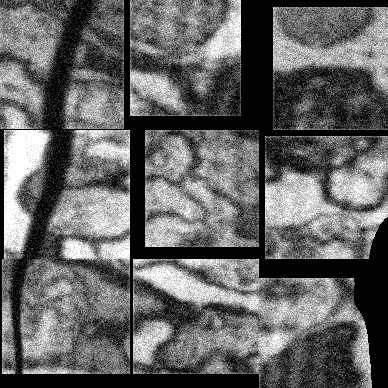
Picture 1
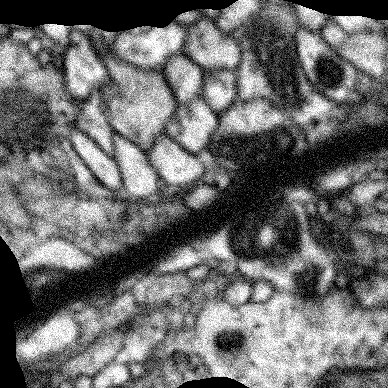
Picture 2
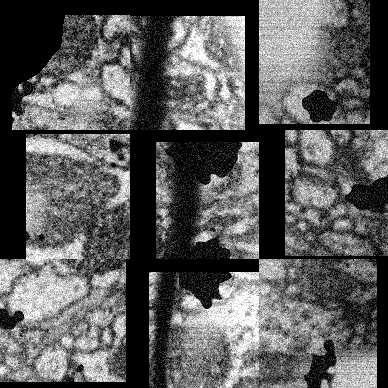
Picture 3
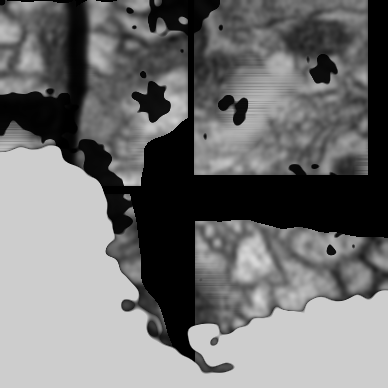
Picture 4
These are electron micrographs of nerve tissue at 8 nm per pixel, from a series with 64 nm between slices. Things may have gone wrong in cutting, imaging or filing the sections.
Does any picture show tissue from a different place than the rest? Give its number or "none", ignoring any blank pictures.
1

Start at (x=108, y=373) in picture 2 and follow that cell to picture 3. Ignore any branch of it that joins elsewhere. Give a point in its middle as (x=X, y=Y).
(x=84, y=343)

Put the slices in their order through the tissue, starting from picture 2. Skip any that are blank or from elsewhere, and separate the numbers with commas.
2, 4, 3

